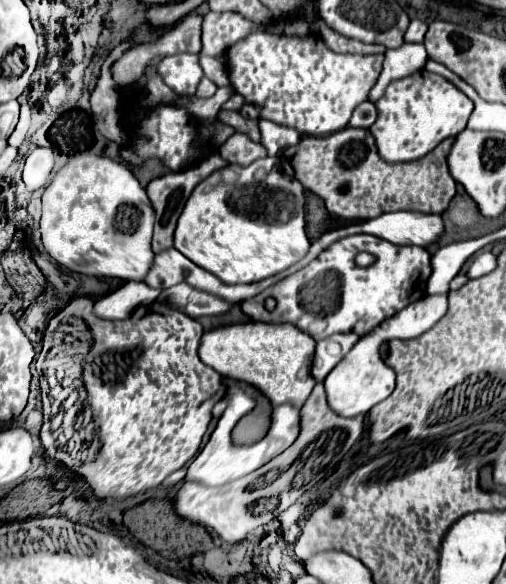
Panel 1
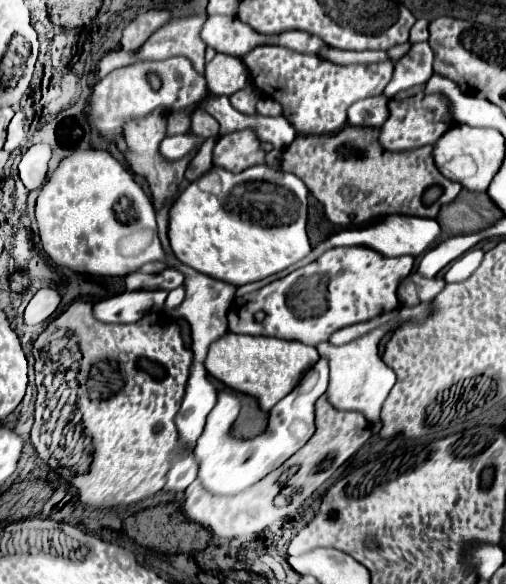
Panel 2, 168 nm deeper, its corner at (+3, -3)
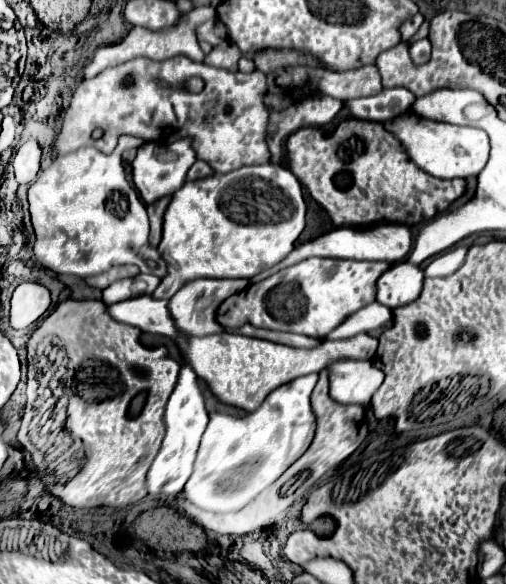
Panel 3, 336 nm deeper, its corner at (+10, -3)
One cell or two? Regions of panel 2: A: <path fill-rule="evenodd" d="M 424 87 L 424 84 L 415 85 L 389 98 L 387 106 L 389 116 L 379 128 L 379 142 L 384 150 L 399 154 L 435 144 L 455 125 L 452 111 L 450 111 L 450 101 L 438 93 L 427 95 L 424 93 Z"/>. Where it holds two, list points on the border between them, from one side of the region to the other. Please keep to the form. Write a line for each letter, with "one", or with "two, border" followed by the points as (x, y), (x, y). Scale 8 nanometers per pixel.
A: one

